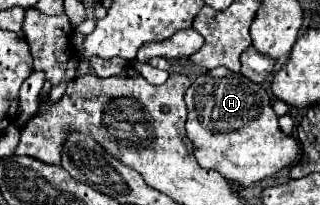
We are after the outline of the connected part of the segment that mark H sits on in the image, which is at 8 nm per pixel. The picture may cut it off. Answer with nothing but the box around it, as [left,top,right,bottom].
[185,66,301,186]

